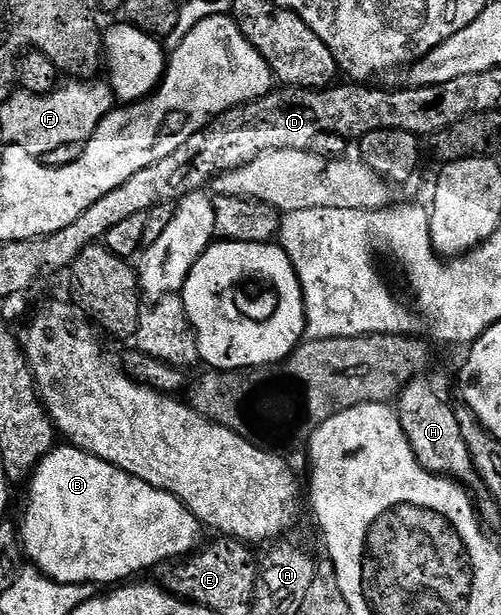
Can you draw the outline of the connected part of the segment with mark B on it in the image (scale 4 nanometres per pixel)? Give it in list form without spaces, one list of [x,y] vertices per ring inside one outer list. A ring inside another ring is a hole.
[[[62,445],[55,446],[54,450],[45,455],[37,467],[35,467],[33,475],[31,475],[28,480],[30,496],[26,499],[26,512],[22,515],[22,523],[20,522],[20,538],[25,558],[29,560],[41,574],[45,575],[52,582],[58,583],[83,583],[93,585],[114,583],[110,585],[118,585],[123,581],[133,580],[135,577],[138,577],[133,577],[133,575],[138,575],[141,571],[148,570],[149,567],[151,570],[157,568],[158,564],[166,563],[170,559],[183,558],[191,554],[191,552],[199,546],[198,538],[204,534],[204,528],[202,524],[199,523],[198,518],[196,518],[175,495],[170,495],[167,491],[156,489],[152,485],[148,485],[144,481],[140,481],[136,477],[124,473],[116,465],[112,465],[100,457],[91,455],[89,451],[82,451],[79,447],[73,445],[65,446],[66,447],[62,447]]]

